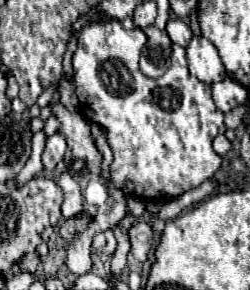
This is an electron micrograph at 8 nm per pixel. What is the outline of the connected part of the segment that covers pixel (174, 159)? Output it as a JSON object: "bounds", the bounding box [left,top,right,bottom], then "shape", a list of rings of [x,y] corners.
{"bounds":[72,21,226,203],"shape":[[[108,21],[108,23],[90,23],[90,25],[84,25],[80,29],[80,35],[78,35],[78,47],[74,51],[74,57],[72,57],[72,67],[74,67],[74,85],[76,85],[76,97],[80,101],[80,113],[84,113],[88,117],[88,121],[92,123],[98,123],[104,131],[106,131],[106,139],[108,139],[108,145],[114,153],[114,161],[112,161],[112,169],[110,169],[110,175],[112,175],[112,183],[116,189],[124,189],[126,187],[126,181],[130,181],[134,185],[132,189],[132,195],[142,199],[142,201],[156,201],[156,203],[162,203],[162,201],[168,201],[168,199],[174,199],[186,191],[192,191],[196,187],[200,187],[204,181],[212,179],[216,175],[216,171],[220,169],[222,165],[222,157],[212,149],[212,141],[218,133],[224,133],[226,127],[224,127],[224,113],[214,105],[212,101],[212,95],[210,95],[210,87],[202,81],[198,81],[198,77],[192,77],[188,73],[188,65],[186,65],[186,55],[184,55],[184,47],[180,45],[174,45],[172,49],[172,65],[170,69],[158,77],[158,79],[150,79],[146,75],[142,75],[142,71],[138,69],[138,59],[140,59],[140,51],[142,47],[146,45],[146,35],[140,31],[140,29],[132,29],[132,31],[126,31],[122,27],[120,21]]]}

